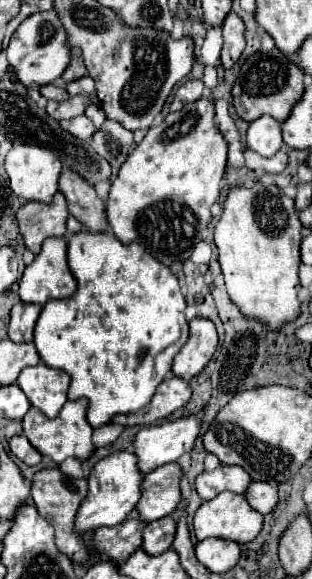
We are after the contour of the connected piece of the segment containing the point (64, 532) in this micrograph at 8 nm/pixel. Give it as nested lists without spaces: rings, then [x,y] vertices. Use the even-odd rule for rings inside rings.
[[[42,469],[34,475],[34,481],[32,481],[32,499],[36,503],[36,509],[56,529],[56,547],[64,555],[68,555],[68,559],[74,563],[88,563],[90,559],[90,553],[82,541],[82,535],[74,531],[74,519],[76,519],[78,507],[84,501],[86,493],[88,493],[86,479],[72,479],[58,469]]]

